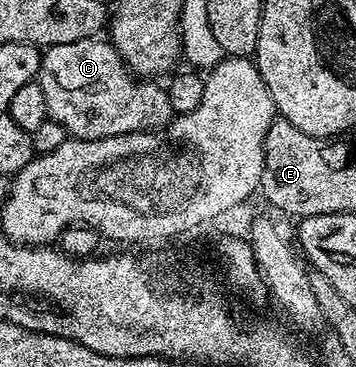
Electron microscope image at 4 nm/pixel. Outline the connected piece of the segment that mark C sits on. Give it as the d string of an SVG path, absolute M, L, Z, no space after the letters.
M98 37L86 38L42 51L37 81L45 92L48 119L65 127L70 137L85 140L131 134L134 130L155 132L170 126L173 111L166 89L158 86L158 81L140 80L128 70L110 41L99 41Z

